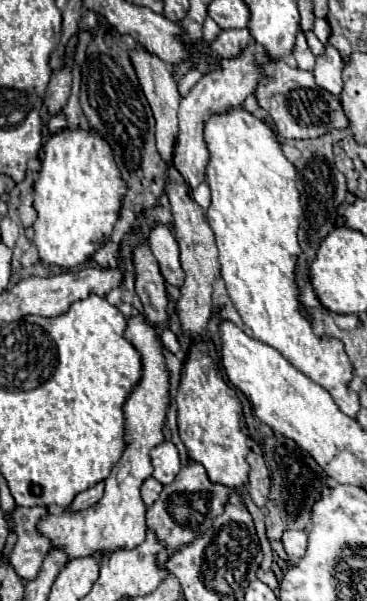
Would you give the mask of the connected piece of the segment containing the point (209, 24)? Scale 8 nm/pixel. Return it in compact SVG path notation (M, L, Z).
M207 18L205 24L203 24L203 40L205 42L213 42L219 36L219 32L221 32L221 28L211 18Z

